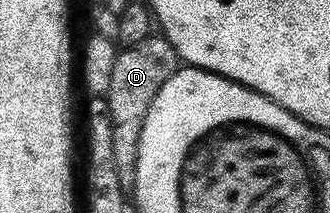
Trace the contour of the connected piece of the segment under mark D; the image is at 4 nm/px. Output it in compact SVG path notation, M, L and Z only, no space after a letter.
M152 35L141 43L120 48L115 54L113 75L109 78L109 87L105 94L107 114L111 117L113 131L113 163L119 172L121 183L125 187L134 186L137 155L141 131L145 127L145 115L165 79L180 68L181 58L170 41L162 35Z

